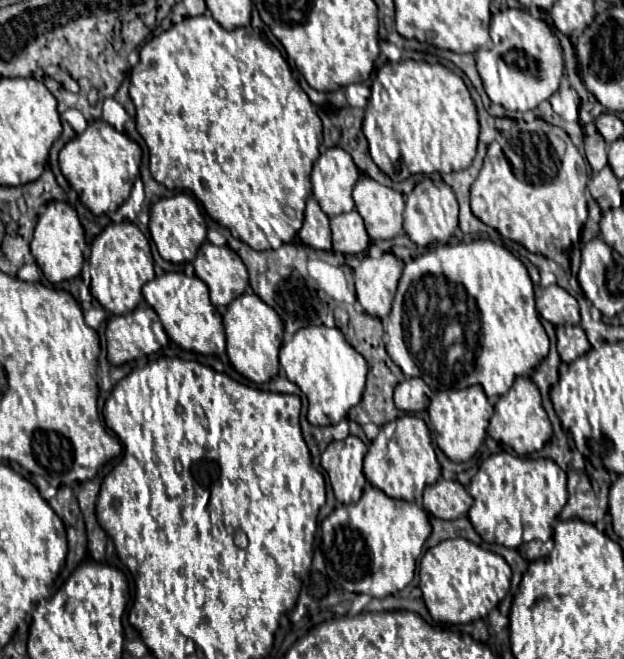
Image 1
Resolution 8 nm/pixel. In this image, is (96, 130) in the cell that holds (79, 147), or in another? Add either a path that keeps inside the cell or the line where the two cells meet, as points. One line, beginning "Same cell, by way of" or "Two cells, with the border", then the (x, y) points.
Same cell, by way of (85, 138)

